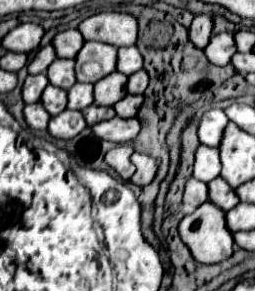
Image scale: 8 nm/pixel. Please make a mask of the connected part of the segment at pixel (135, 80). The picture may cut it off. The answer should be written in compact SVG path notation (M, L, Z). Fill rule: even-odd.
M138 71L138 73L132 73L128 77L128 83L126 83L126 91L128 93L144 93L144 89L148 87L148 75L146 71Z

